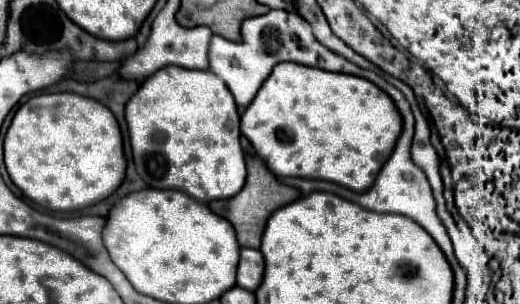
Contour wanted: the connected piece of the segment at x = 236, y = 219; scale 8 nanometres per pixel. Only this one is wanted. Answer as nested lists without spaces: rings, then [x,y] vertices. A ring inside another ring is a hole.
[[[242,137],[242,149],[244,149],[244,155],[246,155],[246,167],[248,167],[248,179],[246,179],[246,185],[242,187],[242,191],[238,195],[234,195],[234,199],[226,199],[226,201],[214,201],[210,207],[226,217],[234,229],[236,229],[236,237],[240,241],[240,247],[254,247],[258,249],[260,247],[260,237],[264,233],[264,227],[266,227],[266,221],[268,217],[282,205],[288,205],[292,201],[298,201],[302,197],[302,193],[294,187],[288,187],[288,185],[282,185],[276,181],[276,177],[268,171],[266,163],[262,163],[262,159],[254,153],[254,149],[250,147],[250,141],[246,137]]]

